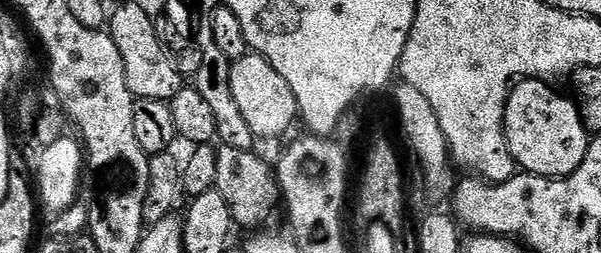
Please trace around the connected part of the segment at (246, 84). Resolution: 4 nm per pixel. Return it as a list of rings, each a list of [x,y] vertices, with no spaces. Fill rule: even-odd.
[[[247,52],[240,61],[233,63],[231,88],[240,116],[244,116],[248,128],[259,139],[280,137],[293,124],[294,118],[296,122],[299,117],[298,101],[292,88],[288,88],[284,76],[280,76],[280,72],[257,52]]]

